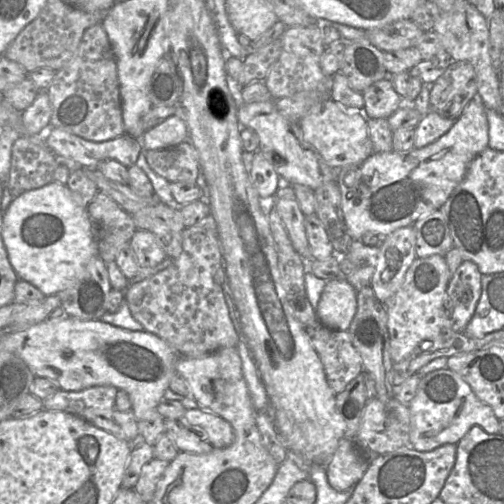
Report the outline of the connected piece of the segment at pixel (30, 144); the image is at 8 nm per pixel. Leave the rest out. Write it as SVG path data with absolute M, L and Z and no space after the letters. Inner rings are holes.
M21 135L12 146L11 165L6 187L15 198L54 181L54 172L61 159L44 143L44 135Z

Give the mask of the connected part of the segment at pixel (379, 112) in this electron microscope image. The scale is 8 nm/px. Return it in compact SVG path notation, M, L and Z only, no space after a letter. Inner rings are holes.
M389 77L383 78L363 92L364 113L369 118L389 118L400 106L403 98L395 91Z

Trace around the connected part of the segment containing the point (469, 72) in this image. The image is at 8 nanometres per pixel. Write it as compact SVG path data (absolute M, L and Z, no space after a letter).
M450 61L445 72L431 86L430 110L443 117L457 117L477 96L477 75L473 65L468 61Z

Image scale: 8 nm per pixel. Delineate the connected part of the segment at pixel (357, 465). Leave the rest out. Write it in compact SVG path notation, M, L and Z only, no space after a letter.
M344 437L326 464L329 484L336 491L353 488L364 476L369 462L355 438Z

